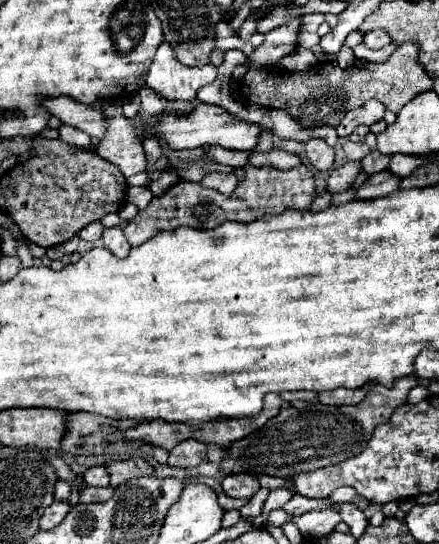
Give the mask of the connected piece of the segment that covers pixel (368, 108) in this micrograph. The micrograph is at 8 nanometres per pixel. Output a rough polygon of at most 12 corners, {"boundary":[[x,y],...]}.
{"boundary":[[368,100],[346,112],[336,128],[346,138],[360,124],[370,126],[384,118],[384,104]]}

